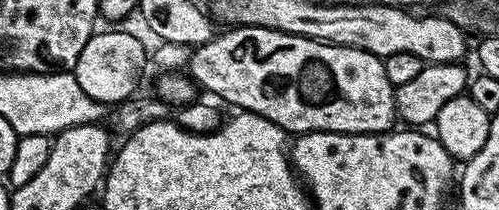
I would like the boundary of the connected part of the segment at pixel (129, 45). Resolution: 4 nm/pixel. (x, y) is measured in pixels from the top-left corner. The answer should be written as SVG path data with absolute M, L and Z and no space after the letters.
M110 28L107 34L95 33L94 37L84 44L84 52L80 52L80 60L74 65L72 73L78 78L79 87L84 90L94 101L105 104L117 104L125 102L138 90L138 81L141 76L141 68L147 61L148 47L138 38L133 38L130 34L118 30L122 28Z

